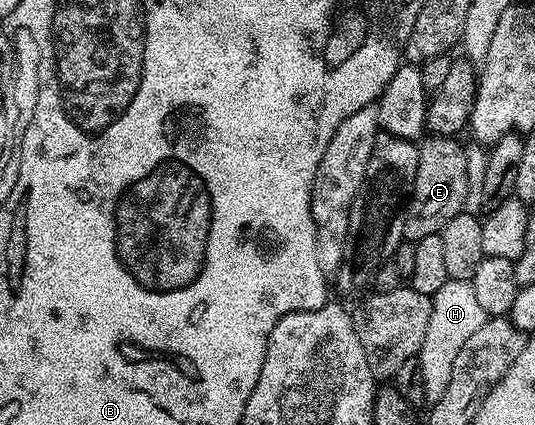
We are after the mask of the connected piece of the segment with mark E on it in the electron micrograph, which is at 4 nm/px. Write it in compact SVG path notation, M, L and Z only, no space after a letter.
M427 137L418 144L419 160L417 177L407 201L403 216L403 238L407 241L418 241L430 235L440 234L453 217L457 217L465 205L469 189L467 172L467 147L459 144L455 137Z

